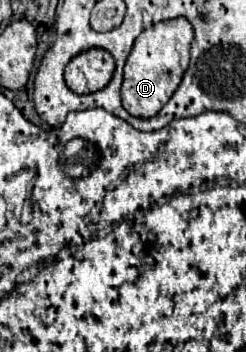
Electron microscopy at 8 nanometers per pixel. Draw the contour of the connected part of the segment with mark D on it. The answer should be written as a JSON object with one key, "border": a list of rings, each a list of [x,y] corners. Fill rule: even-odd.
{"border":[[[184,17],[154,23],[150,29],[138,35],[126,59],[122,83],[122,105],[130,115],[148,119],[154,117],[168,103],[172,93],[178,89],[184,71],[188,69],[192,39],[194,29]]]}

